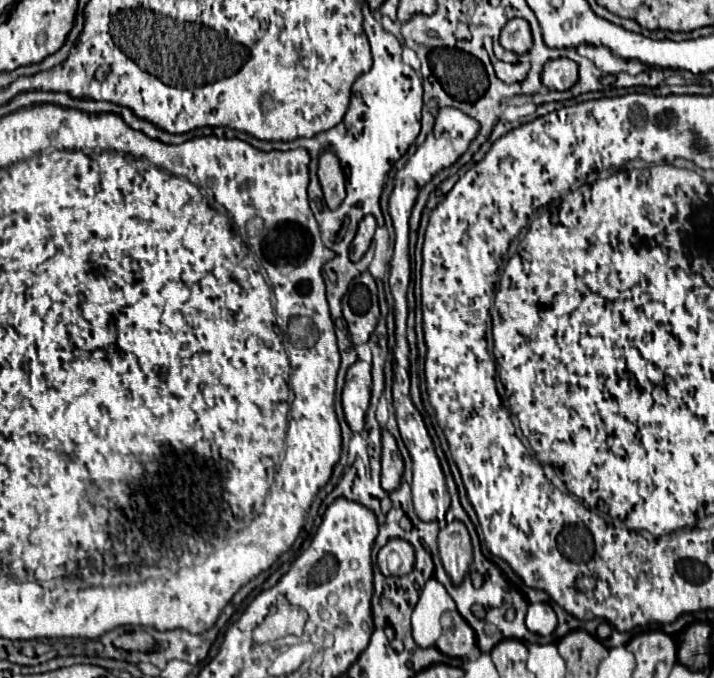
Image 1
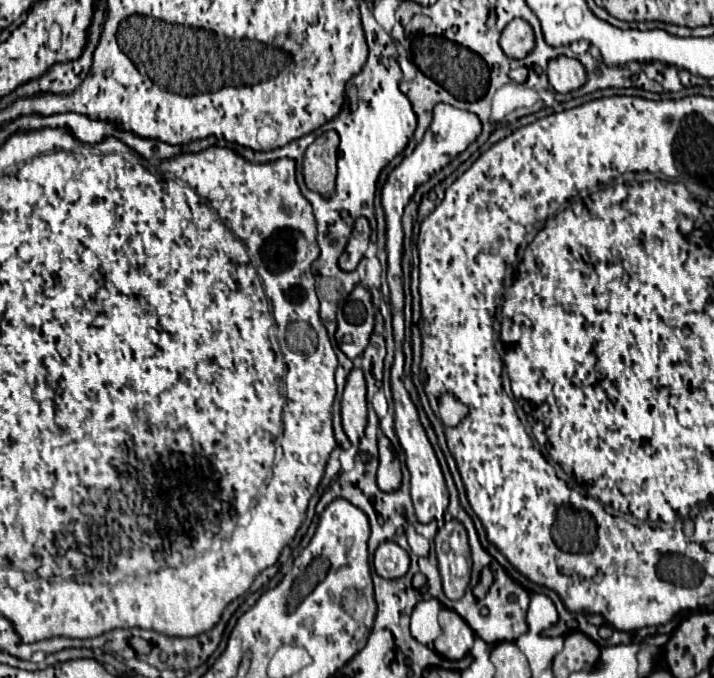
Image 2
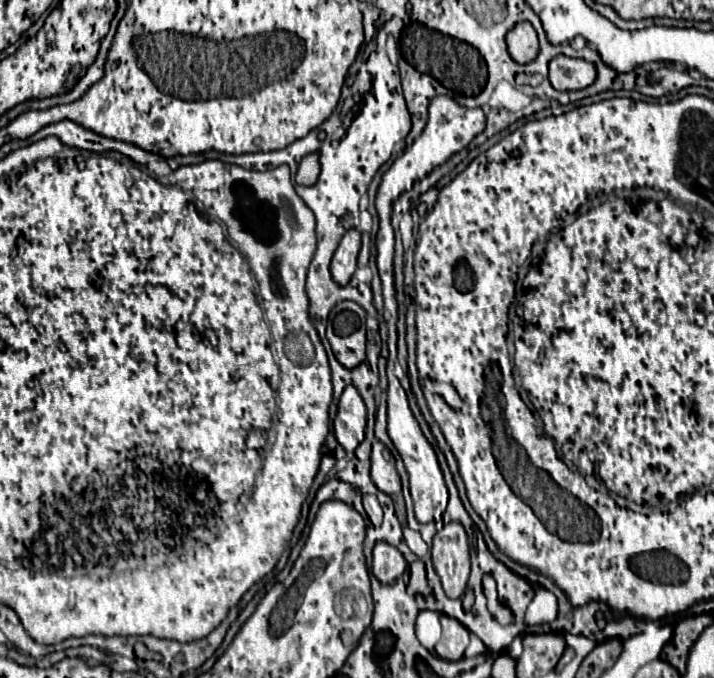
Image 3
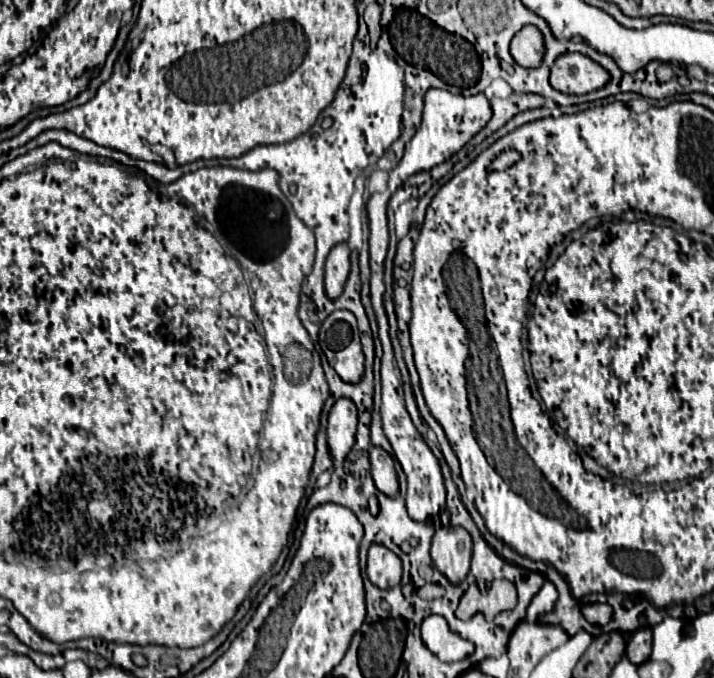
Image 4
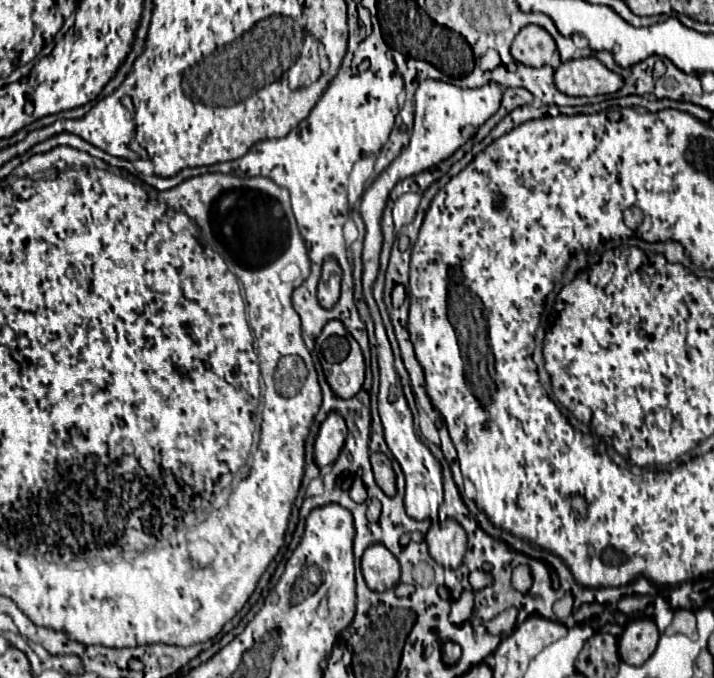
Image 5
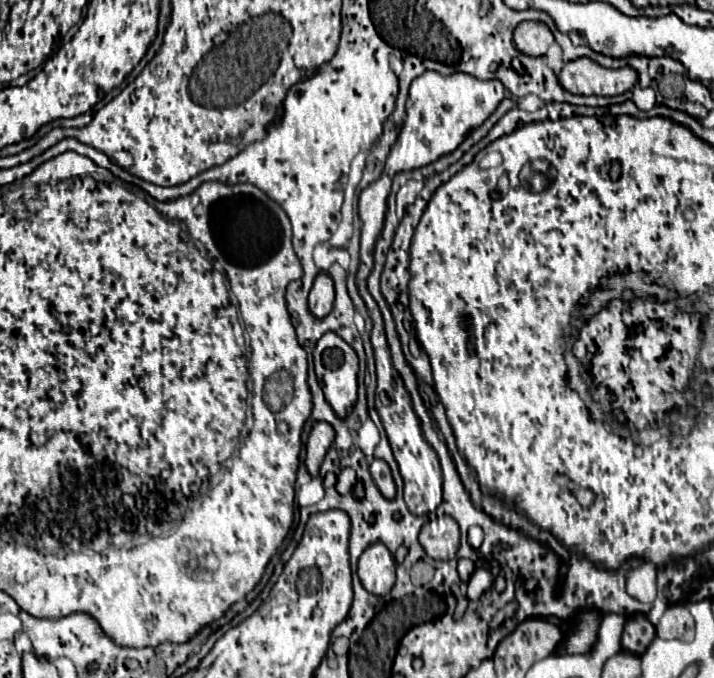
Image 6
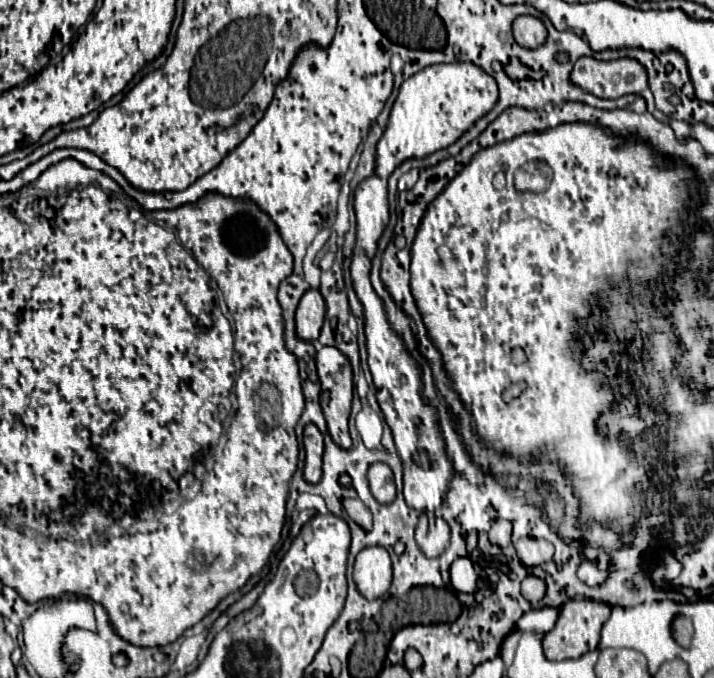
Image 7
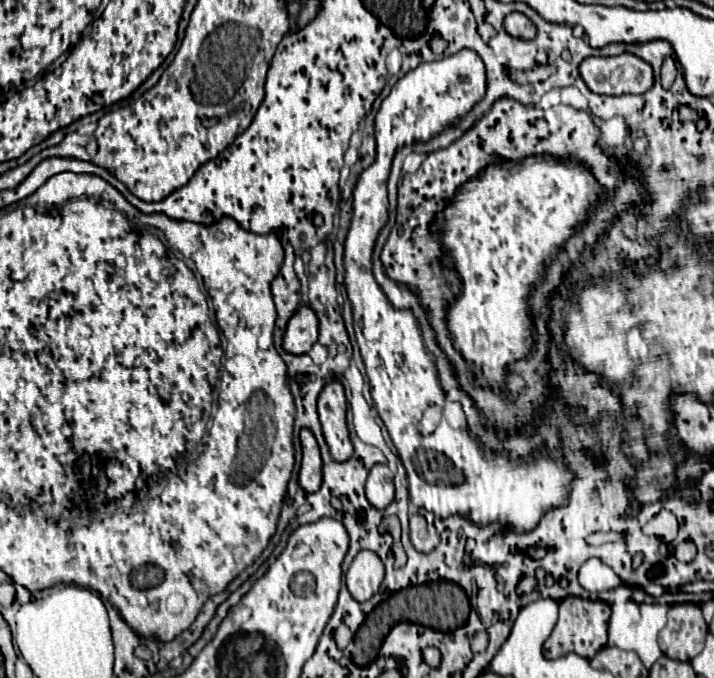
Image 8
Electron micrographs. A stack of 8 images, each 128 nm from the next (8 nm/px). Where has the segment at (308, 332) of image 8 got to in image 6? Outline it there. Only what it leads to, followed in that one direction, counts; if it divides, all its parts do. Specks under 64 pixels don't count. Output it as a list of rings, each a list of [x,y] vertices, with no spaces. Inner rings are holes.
[[[320,272],[312,290],[310,290],[310,296],[308,296],[312,314],[318,318],[324,318],[332,310],[334,298],[336,298],[336,290],[334,290],[332,278],[326,272]]]

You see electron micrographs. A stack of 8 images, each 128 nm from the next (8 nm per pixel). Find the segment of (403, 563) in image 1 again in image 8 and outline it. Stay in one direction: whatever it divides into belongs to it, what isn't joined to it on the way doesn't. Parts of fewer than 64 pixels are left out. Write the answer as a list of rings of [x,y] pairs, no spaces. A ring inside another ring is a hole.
[[[362,550],[346,572],[348,590],[358,602],[370,600],[378,592],[382,580],[384,580],[384,562],[380,560],[380,556],[376,556],[376,552],[370,550]]]

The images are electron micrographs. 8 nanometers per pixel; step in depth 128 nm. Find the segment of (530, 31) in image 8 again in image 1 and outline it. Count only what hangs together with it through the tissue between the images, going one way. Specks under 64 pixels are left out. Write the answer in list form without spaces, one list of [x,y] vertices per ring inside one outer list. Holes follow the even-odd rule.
[[[512,18],[506,22],[500,34],[500,44],[506,50],[512,50],[516,54],[524,54],[532,48],[532,34],[530,34],[530,24],[524,18]]]

